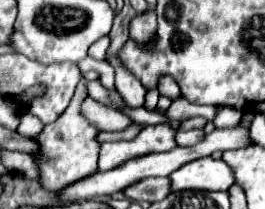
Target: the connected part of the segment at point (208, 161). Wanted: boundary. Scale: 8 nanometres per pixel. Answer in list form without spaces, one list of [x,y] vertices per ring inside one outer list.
[[[212,157],[190,161],[170,177],[174,191],[228,191],[234,185],[234,171],[222,159]]]

